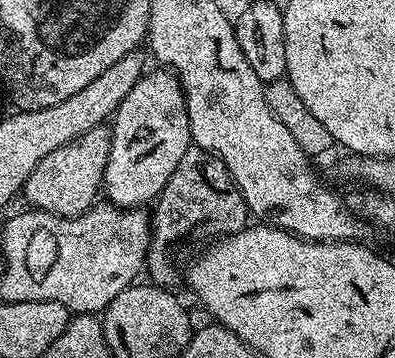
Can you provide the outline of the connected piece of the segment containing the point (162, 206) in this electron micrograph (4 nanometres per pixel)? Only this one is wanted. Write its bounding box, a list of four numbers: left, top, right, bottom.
[146,145,248,281]

